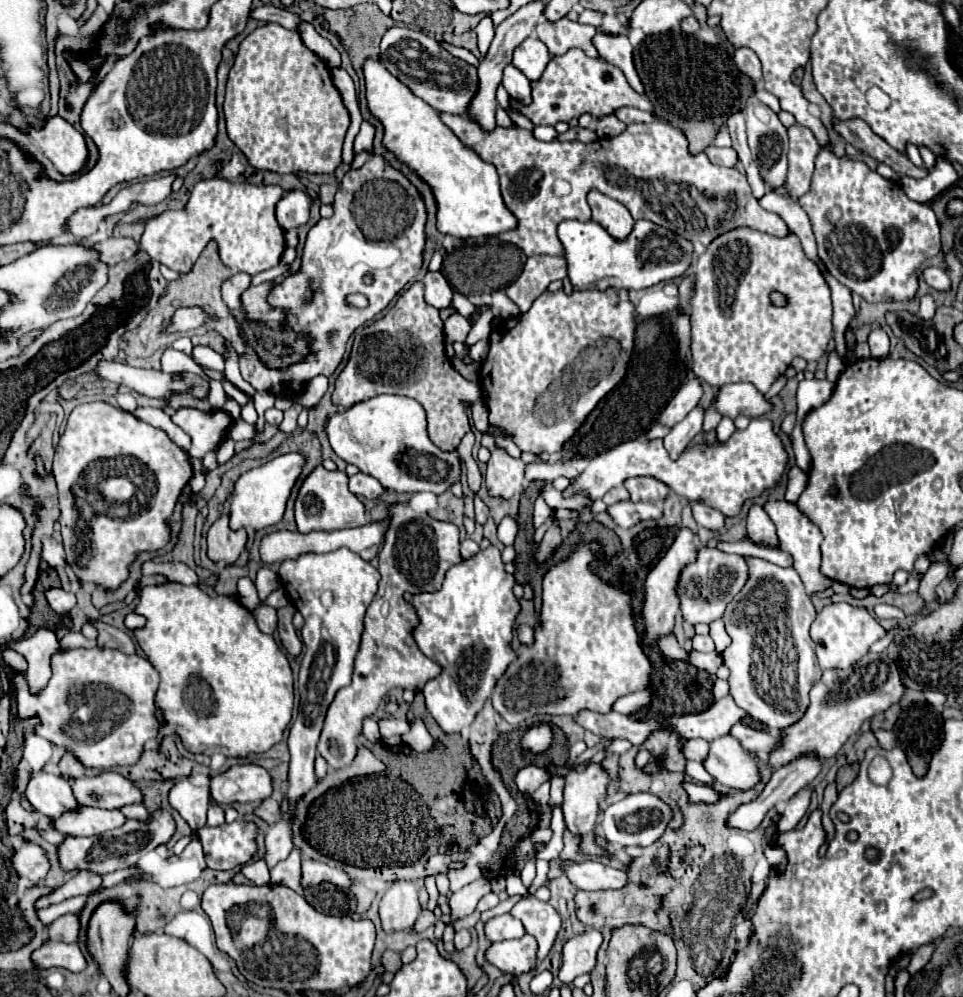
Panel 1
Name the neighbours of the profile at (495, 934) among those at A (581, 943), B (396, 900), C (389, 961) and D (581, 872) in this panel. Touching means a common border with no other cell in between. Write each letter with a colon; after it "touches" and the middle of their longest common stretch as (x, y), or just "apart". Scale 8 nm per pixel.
A: apart
B: apart
C: apart
D: apart

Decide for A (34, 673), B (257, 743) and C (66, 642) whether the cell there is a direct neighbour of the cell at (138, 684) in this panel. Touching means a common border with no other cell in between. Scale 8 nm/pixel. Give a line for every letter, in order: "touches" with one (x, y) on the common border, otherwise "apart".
A: touches (27, 667)
B: touches (157, 675)
C: touches (78, 648)

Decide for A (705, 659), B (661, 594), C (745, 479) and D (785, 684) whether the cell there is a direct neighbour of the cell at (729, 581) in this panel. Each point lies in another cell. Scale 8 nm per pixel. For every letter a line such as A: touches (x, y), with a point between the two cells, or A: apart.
A: apart
B: touches (678, 577)
C: apart
D: touches (740, 589)

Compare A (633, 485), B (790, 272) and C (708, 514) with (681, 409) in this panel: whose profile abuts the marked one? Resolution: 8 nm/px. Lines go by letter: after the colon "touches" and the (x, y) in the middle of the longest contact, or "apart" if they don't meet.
A: apart
B: touches (698, 378)
C: apart

